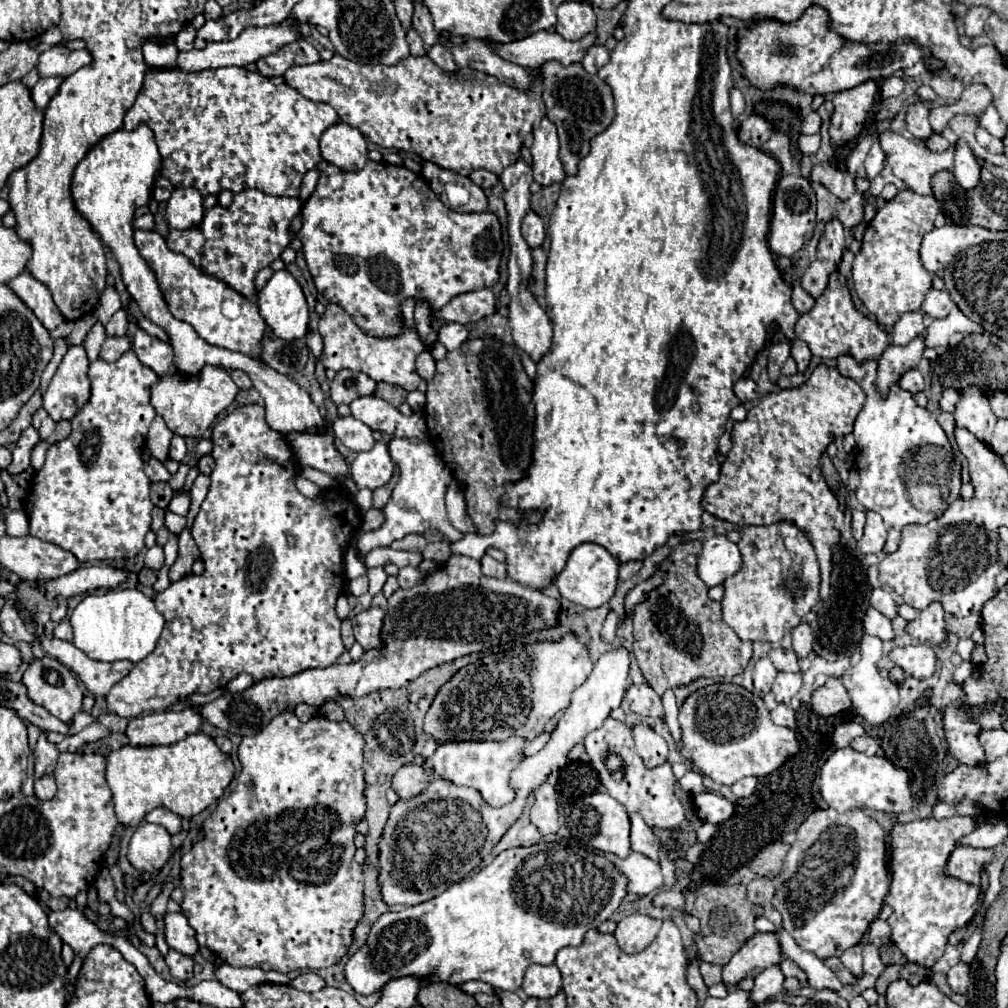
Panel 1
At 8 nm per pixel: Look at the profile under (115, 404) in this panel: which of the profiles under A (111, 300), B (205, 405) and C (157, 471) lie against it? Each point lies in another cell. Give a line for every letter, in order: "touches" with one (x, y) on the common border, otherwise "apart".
A: apart
B: touches (150, 396)
C: touches (145, 473)

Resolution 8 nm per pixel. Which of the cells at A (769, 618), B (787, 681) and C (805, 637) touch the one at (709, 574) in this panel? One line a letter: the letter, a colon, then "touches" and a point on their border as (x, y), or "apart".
A: touches (741, 563)
B: apart
C: apart

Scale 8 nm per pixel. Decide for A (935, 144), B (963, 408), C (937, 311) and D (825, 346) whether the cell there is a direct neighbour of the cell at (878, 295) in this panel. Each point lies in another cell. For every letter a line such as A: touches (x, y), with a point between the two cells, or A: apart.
A: apart
B: apart
C: touches (924, 298)
D: touches (880, 324)

